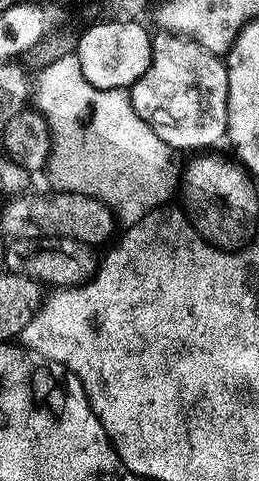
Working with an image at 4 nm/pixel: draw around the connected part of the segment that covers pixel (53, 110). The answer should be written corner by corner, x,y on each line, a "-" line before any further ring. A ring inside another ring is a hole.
71,52
42,67
38,74
39,80
33,84
33,106
47,121
51,133
51,156
47,159
45,174
51,177
54,189
96,198
115,211
116,221
125,228
139,222
151,209
162,207
177,184
171,170
175,152
164,141
157,140
151,127
134,112
130,93
121,89
93,88
85,76
81,76
79,59

